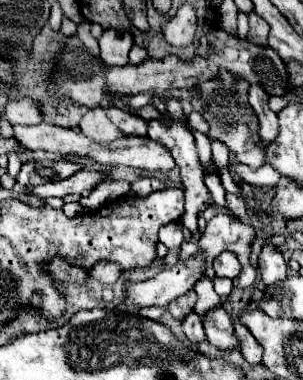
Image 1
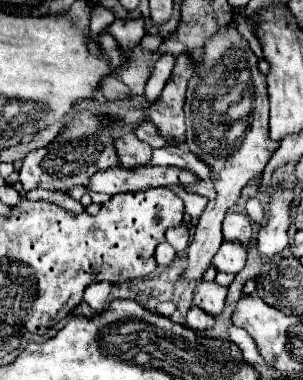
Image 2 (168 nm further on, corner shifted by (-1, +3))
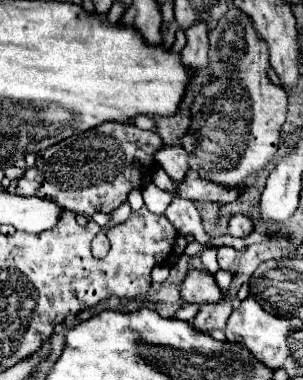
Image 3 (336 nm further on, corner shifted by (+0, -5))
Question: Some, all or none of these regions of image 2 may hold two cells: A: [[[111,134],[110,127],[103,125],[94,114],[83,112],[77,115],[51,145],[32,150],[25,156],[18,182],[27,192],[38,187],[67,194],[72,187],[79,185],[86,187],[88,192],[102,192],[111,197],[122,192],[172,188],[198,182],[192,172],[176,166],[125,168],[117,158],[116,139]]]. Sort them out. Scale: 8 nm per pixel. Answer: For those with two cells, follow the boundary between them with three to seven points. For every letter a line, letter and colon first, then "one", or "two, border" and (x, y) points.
A: two, border (120, 165), (98, 170), (87, 181), (87, 187)

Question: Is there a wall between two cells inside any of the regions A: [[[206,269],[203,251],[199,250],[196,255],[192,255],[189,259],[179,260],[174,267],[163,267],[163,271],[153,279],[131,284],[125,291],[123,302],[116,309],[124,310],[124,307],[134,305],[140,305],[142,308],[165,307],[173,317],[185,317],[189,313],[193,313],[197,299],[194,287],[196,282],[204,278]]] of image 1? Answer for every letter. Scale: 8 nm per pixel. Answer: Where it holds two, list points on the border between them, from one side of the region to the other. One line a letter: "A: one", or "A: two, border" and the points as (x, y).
A: two, border (193, 290), (189, 290), (182, 296), (175, 298), (166, 309)

